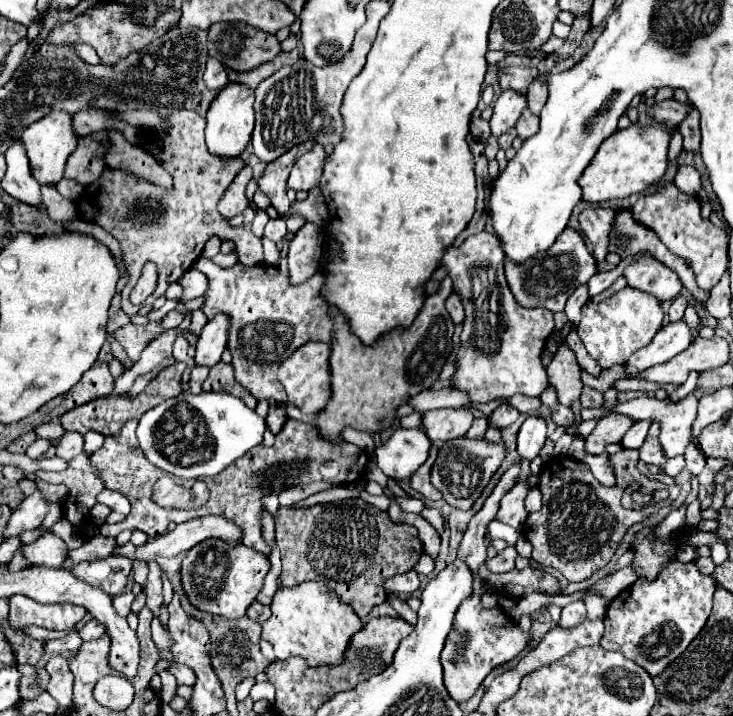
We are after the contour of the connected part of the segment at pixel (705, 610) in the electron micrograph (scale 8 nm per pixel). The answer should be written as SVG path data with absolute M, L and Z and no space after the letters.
M672 561L662 569L656 581L636 581L610 601L600 647L622 653L656 677L684 653L690 641L702 631L712 611L714 591L716 581L712 575L702 575L694 563Z

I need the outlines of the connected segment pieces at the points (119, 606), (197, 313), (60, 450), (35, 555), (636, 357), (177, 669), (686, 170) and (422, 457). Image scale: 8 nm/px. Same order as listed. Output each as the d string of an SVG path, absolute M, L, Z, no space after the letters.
M126 591L126 593L116 595L116 597L114 597L114 609L116 609L116 613L120 613L120 615L126 617L126 615L130 613L132 601L134 601L134 593L132 593L132 591Z
M200 308L196 309L192 312L192 323L188 327L188 330L199 336L207 321L203 311Z
M64 431L64 435L58 439L58 445L56 445L56 455L70 461L72 457L80 455L82 453L82 447L84 447L84 437L80 433L74 433L74 431Z
M46 531L36 543L22 545L22 555L28 561L28 565L60 567L68 555L68 547L60 537Z
M684 321L668 323L664 325L656 337L646 345L644 349L636 351L628 361L626 361L626 377L636 379L640 377L642 371L662 365L664 361L670 361L674 355L682 353L690 345L690 329Z
M170 663L168 671L176 677L178 683L194 683L196 675L192 673L192 669L188 669L186 665L178 665L178 663Z
M678 165L678 173L674 177L674 183L684 191L684 193L690 193L696 197L696 193L700 191L702 187L702 179L700 179L700 173L690 167L690 165Z
M398 427L392 437L376 449L378 467L392 479L406 479L426 461L430 445L422 429Z

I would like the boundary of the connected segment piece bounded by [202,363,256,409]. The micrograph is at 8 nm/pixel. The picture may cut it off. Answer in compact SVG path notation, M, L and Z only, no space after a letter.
M216 363L212 369L210 369L210 375L208 379L204 381L202 385L202 391L226 391L226 393L232 393L234 397L240 397L250 409L256 407L256 399L236 383L234 379L234 369L230 363Z

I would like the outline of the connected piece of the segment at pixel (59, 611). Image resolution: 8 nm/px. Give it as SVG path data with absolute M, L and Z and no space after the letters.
M12 595L8 601L10 601L8 625L14 631L24 631L30 625L64 631L64 629L78 625L86 617L86 609L72 605L72 603L44 605L24 595Z

